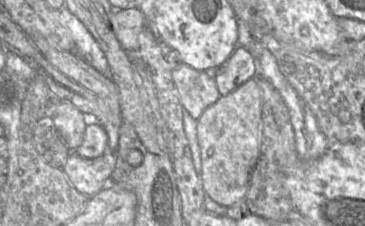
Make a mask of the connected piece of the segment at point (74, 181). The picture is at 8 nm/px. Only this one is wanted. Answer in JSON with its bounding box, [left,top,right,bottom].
[62,152,115,197]

